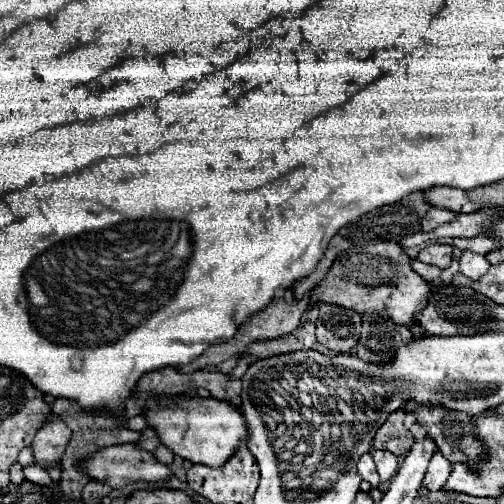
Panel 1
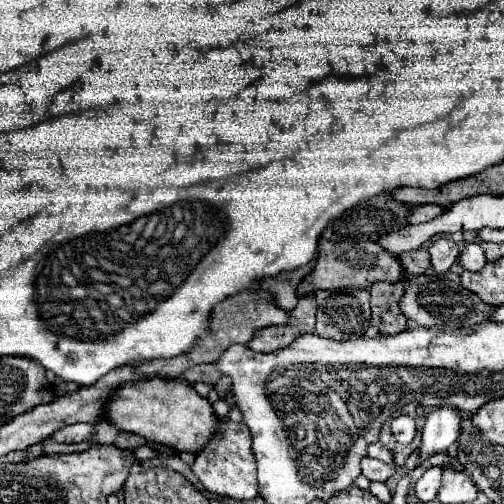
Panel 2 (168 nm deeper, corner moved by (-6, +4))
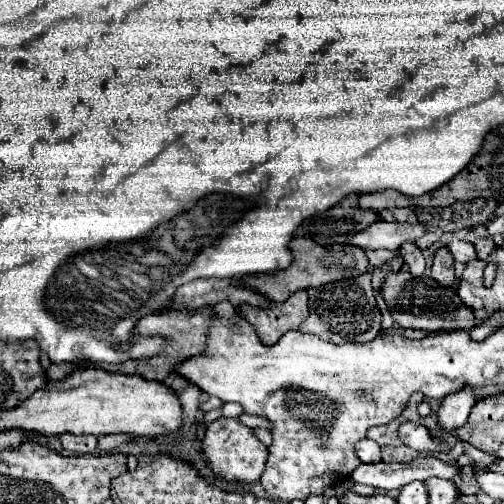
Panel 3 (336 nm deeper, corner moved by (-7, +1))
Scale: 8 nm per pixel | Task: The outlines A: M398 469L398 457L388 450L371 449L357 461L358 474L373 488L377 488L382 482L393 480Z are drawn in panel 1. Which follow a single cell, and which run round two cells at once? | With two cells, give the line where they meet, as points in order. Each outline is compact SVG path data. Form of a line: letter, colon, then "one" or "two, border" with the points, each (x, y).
A: two, border (371, 451), (378, 479), (381, 482)

